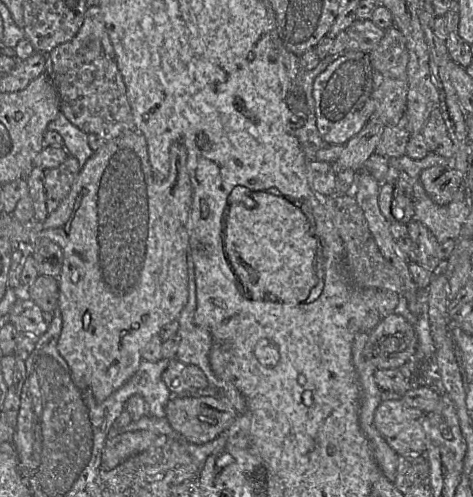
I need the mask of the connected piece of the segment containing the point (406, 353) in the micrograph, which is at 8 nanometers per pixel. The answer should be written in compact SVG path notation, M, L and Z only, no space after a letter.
M390 314L369 332L363 356L377 370L399 369L413 357L416 350L414 328L402 316Z

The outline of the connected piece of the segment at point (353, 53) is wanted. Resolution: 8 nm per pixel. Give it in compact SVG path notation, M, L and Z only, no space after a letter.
M345 49L314 80L317 129L327 144L345 145L364 127L374 112L372 66L369 52Z

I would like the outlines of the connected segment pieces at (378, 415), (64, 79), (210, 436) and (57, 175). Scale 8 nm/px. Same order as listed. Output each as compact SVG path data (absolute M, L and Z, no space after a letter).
M386 399L377 407L373 421L377 431L398 456L425 454L428 435L426 414L422 411L407 406L401 399Z
M98 5L87 7L82 26L70 41L47 54L45 73L57 90L60 111L86 134L111 140L135 129L126 87Z
M217 396L171 397L165 417L174 431L188 442L203 445L216 439L237 418L238 413Z
M68 155L61 165L46 171L45 193L48 214L53 213L67 196L80 170L78 160Z

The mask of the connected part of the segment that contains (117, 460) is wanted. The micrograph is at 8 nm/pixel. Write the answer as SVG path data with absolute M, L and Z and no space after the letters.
M138 430L107 439L101 455L101 469L116 468L128 458L147 450L157 437L151 431Z

